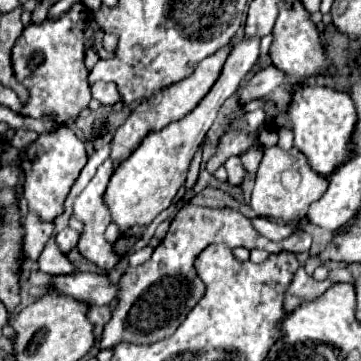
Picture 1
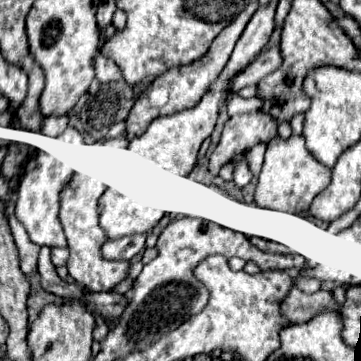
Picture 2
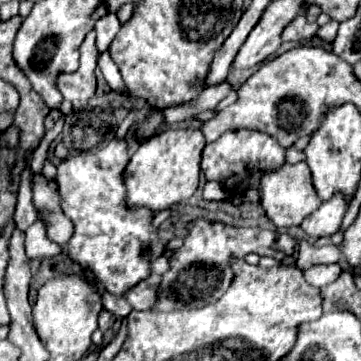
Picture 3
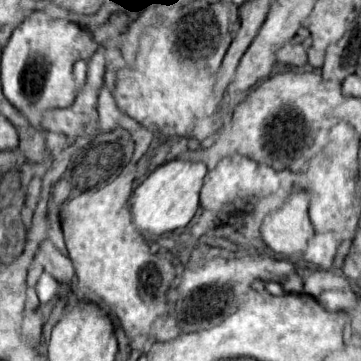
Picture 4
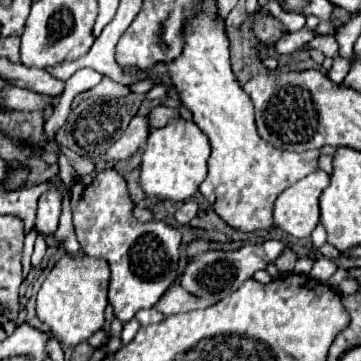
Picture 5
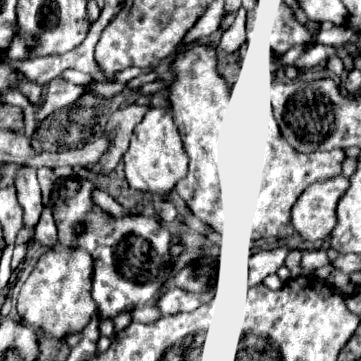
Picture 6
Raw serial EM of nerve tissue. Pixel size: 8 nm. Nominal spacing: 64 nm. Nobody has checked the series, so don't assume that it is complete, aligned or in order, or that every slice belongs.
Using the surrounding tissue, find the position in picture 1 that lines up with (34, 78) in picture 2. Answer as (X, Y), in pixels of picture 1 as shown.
(25, 94)

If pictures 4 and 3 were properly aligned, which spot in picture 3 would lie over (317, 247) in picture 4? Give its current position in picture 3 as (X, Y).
(319, 223)

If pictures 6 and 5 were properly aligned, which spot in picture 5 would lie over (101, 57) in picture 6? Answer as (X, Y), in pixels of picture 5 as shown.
(120, 60)

